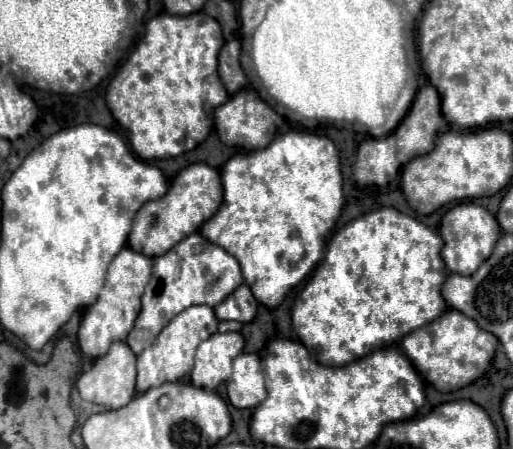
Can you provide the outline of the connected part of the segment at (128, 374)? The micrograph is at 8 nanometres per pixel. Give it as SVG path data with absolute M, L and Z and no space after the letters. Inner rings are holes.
M117 342L109 348L109 352L99 358L93 368L89 372L83 372L77 380L77 390L81 394L83 400L87 402L95 402L107 408L123 408L131 402L131 398L135 396L135 354L131 352L131 348L127 346L127 342Z

